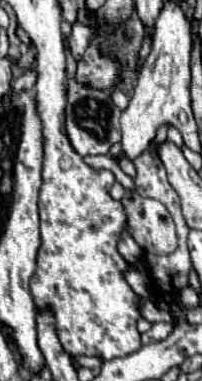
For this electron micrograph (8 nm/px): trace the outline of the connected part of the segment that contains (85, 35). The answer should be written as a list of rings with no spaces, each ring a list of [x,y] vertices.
[[[74,23],[72,35],[70,35],[70,51],[72,51],[72,55],[74,55],[76,61],[82,59],[86,47],[88,47],[90,35],[92,35],[92,29],[90,27],[86,27],[82,23]]]

